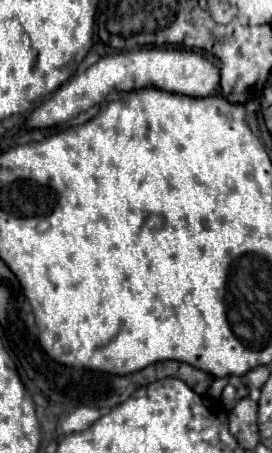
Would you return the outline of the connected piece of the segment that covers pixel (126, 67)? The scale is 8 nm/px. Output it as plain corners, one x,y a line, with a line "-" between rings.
138,50
138,52
120,52
100,58
94,66
76,74
62,88
58,88
46,102
42,102
28,118
26,128
54,128
64,124
88,108
100,104
110,92
130,92
140,88
160,88
166,92
186,94
186,96
212,96
218,92
218,70
212,62
202,58
196,52
188,50

